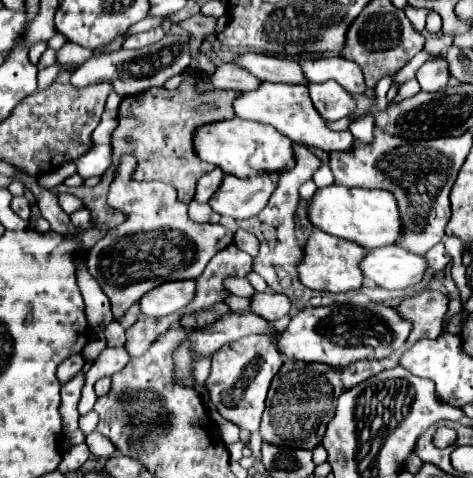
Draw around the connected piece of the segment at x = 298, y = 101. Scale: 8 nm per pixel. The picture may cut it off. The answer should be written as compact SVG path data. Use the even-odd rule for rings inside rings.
M264 82L256 90L240 92L232 106L234 106L236 118L270 124L278 132L288 136L292 142L302 142L302 144L308 144L308 146L316 146L316 148L322 148L326 152L334 152L334 150L342 152L342 150L352 148L354 138L352 138L350 132L332 132L332 130L326 128L326 122L314 110L312 100L308 96L308 88L304 84Z

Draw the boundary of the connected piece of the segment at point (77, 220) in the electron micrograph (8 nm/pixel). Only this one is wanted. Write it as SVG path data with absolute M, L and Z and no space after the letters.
M80 208L80 210L76 210L74 214L70 214L70 220L72 220L74 226L80 228L80 230L92 228L92 220L90 220L90 214L86 212L86 208Z

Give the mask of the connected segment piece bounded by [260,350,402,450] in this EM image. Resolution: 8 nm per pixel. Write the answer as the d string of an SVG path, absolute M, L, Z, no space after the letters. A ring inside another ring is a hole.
M402 350L390 354L382 360L358 360L344 368L332 368L318 362L292 362L286 360L280 372L274 376L266 400L266 410L260 422L260 434L264 442L270 444L292 444L296 448L312 450L322 442L326 422L332 420L336 408L336 396L340 392L360 384L368 376L374 376L382 370L394 368L398 364Z

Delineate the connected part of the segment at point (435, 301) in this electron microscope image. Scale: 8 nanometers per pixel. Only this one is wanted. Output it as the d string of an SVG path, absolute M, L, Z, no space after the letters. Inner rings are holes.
M424 290L412 298L406 298L396 308L400 318L412 324L406 348L420 338L436 338L444 330L444 316L448 310L448 296L436 290Z

